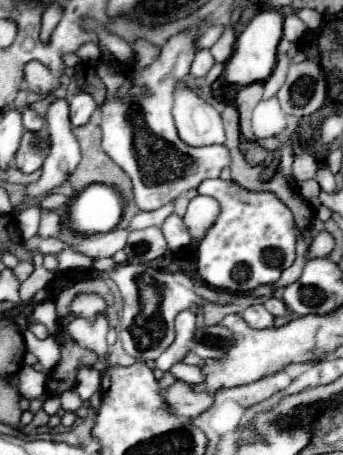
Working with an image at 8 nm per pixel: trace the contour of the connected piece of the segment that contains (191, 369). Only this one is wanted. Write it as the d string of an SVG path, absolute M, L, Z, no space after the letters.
M177 362L175 366L171 366L169 370L177 380L181 382L187 382L187 384L193 384L193 382L201 382L205 378L205 374L201 372L199 366L189 366L189 364L183 364L183 362Z

